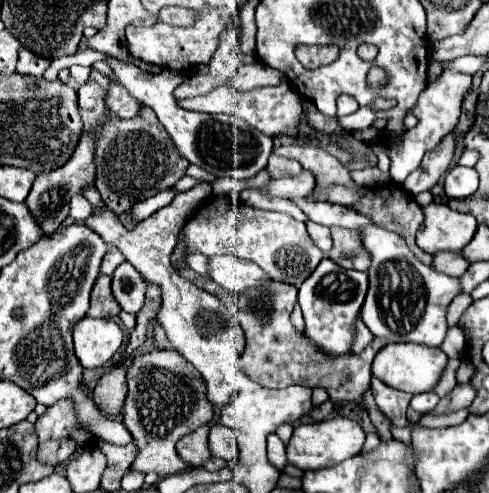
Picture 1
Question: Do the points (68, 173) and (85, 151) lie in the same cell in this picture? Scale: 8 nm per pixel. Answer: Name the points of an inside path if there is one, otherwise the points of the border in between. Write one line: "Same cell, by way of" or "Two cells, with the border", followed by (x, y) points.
Same cell, by way of (79, 162)

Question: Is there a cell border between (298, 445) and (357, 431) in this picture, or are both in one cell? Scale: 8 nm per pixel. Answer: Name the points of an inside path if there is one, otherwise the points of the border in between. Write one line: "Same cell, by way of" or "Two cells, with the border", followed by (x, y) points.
Same cell, by way of (331, 432)

